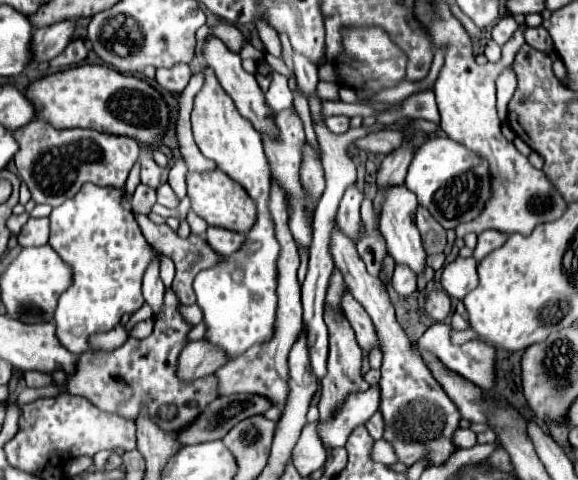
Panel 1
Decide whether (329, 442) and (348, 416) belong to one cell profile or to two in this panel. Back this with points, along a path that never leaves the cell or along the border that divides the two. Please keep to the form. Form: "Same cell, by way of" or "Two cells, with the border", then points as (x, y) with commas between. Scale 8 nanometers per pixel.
Same cell, by way of (338, 423)

